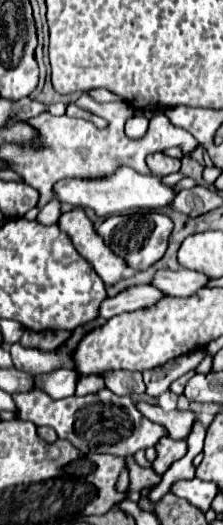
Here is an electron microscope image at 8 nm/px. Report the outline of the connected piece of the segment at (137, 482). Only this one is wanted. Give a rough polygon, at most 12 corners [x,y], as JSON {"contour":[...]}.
{"contour":[[125,456],[131,486],[141,492],[161,482],[151,468],[141,468],[133,456]]}

